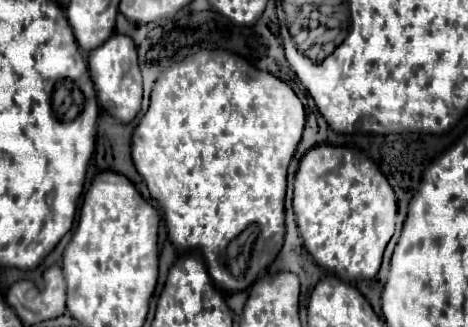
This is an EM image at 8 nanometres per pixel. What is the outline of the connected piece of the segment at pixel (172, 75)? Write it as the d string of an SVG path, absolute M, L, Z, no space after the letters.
M199 50L171 64L155 82L151 106L133 132L133 162L149 194L165 214L169 240L179 248L199 248L217 288L245 290L271 264L285 236L285 196L289 160L301 140L305 110L281 78L253 68L243 56Z

